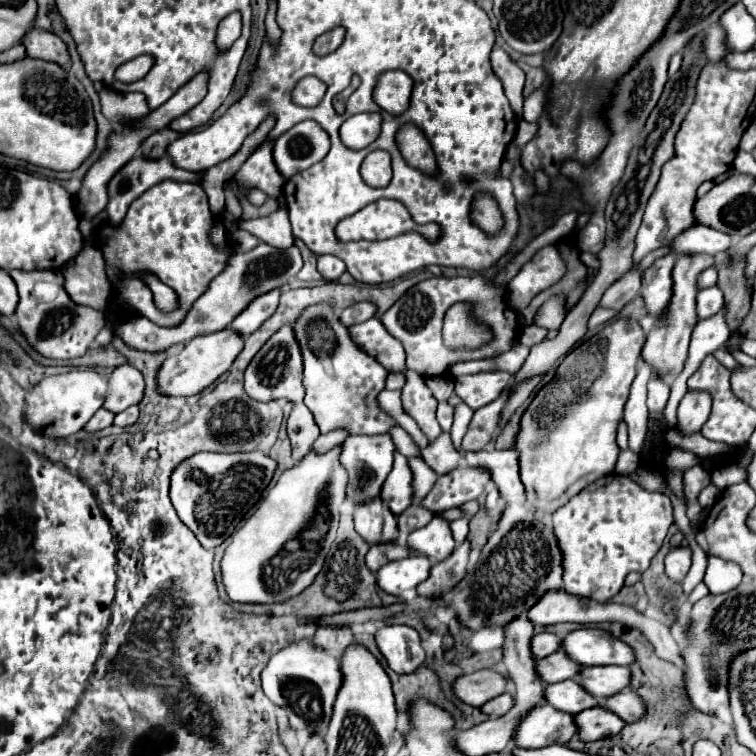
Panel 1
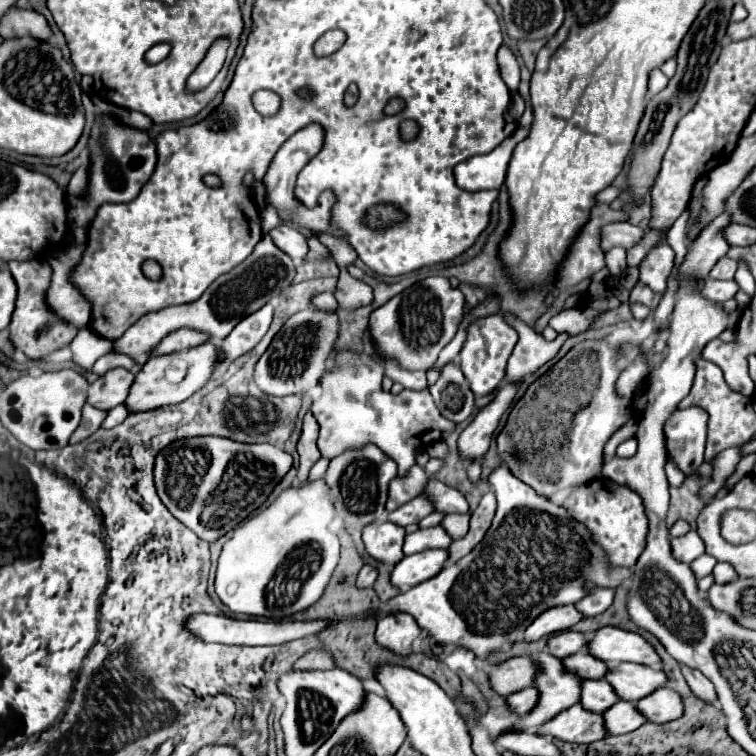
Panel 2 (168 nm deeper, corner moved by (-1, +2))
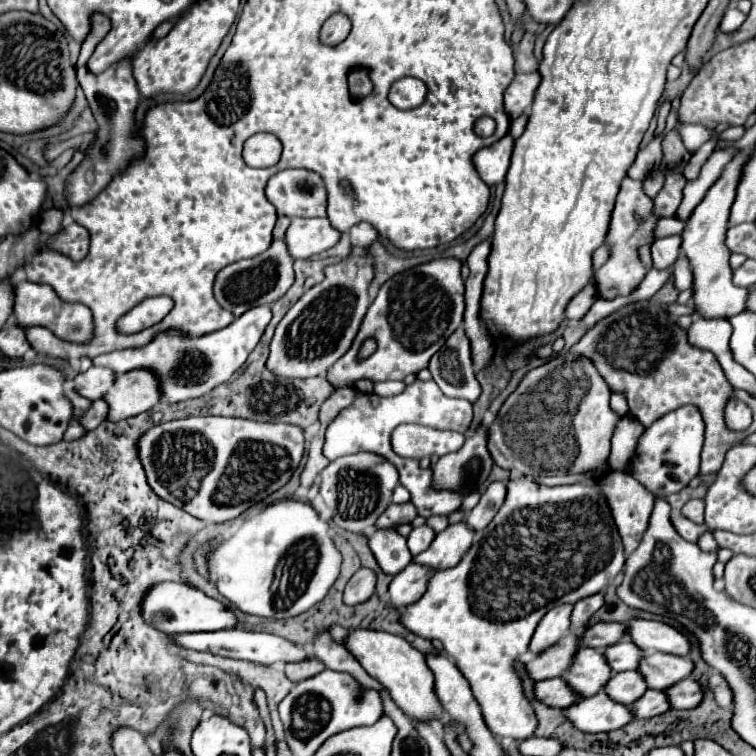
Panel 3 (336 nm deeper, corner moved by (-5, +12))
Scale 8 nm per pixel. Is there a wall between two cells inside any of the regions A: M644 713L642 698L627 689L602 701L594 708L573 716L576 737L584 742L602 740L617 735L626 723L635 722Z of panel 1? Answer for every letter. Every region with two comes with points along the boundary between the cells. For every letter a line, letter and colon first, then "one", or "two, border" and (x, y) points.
A: two, border (600, 703), (603, 707), (616, 713), (625, 723)

